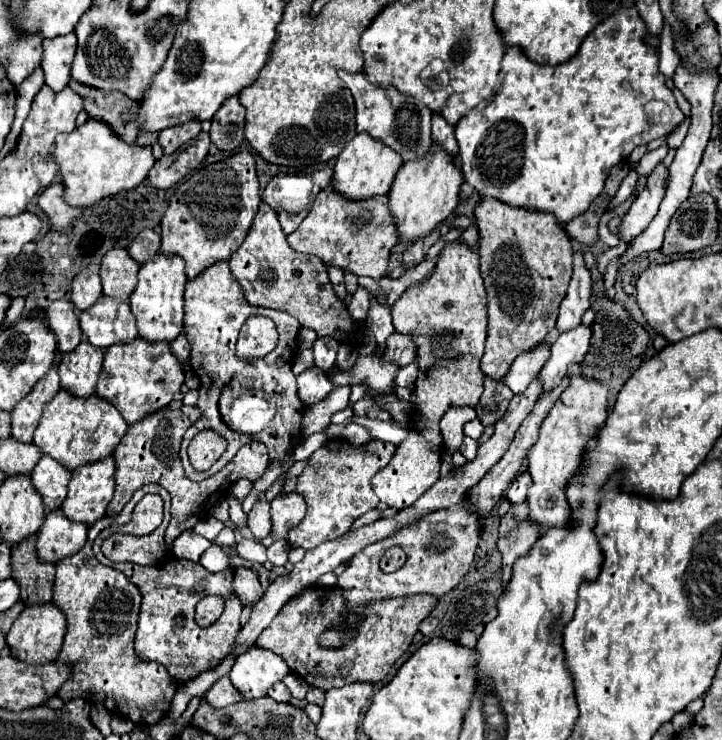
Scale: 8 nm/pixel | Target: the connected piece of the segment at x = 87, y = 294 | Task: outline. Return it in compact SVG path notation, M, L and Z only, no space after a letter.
M84 268L80 274L74 276L72 282L72 304L78 310L86 310L90 308L96 298L102 296L102 282L100 282L100 274L92 272L90 268Z

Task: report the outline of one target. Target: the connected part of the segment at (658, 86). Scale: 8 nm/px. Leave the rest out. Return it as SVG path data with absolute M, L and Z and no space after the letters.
M620 6L612 16L608 16L604 22L600 22L590 34L588 38L584 38L578 54L574 54L570 60L556 64L556 66L548 66L548 64L538 64L528 60L528 56L524 54L524 50L520 50L520 46L510 46L506 50L504 62L502 62L502 70L500 70L500 88L494 94L494 98L486 104L480 106L476 110L472 110L464 120L460 120L456 124L456 140L460 146L460 160L462 160L462 172L468 184L472 184L476 188L476 192L480 196L492 196L498 198L510 206L522 206L522 208L530 208L530 210L540 210L540 212L552 212L560 224L566 224L570 218L582 214L588 210L588 206L592 204L592 200L602 192L604 182L608 178L608 172L612 166L616 166L618 162L628 160L630 152L640 146L640 144L648 144L654 138L662 138L666 134L670 134L682 120L684 114L676 104L676 98L672 94L672 90L666 86L666 76L658 70L658 48L648 46L644 42L644 36L648 34L646 26L642 24L642 18L638 14L638 10L634 6L626 8Z

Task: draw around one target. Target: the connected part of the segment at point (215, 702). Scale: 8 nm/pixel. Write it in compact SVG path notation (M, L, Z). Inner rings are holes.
M224 676L224 678L220 678L220 680L206 692L204 698L206 698L212 706L224 708L224 706L230 706L230 704L234 704L234 702L244 700L244 694L242 694L236 686L232 686L232 682L230 682L228 676Z

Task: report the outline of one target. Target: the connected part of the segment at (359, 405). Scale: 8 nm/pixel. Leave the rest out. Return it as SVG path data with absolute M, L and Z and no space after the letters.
M366 392L366 398L362 398L362 400L358 400L358 402L354 404L354 414L356 414L356 416L362 416L362 418L370 418L370 420L392 420L388 412L380 410L380 408L374 404L370 392Z

